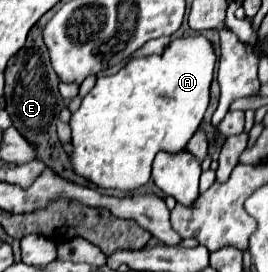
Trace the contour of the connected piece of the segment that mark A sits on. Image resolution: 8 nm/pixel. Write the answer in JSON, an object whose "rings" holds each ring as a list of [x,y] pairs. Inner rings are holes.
{"rings":[[[193,36],[173,40],[161,56],[153,54],[147,58],[133,58],[115,76],[97,78],[97,84],[83,98],[79,110],[75,110],[69,120],[73,144],[73,152],[69,154],[71,170],[77,176],[87,178],[97,188],[129,192],[145,186],[151,180],[149,172],[155,154],[159,150],[179,152],[199,128],[209,104],[209,86],[215,62],[217,54],[213,44],[203,36]]]}

